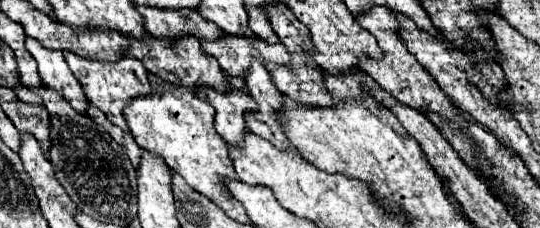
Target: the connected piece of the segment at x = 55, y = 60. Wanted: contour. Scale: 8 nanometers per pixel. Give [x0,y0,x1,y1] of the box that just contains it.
[25,37,87,113]

